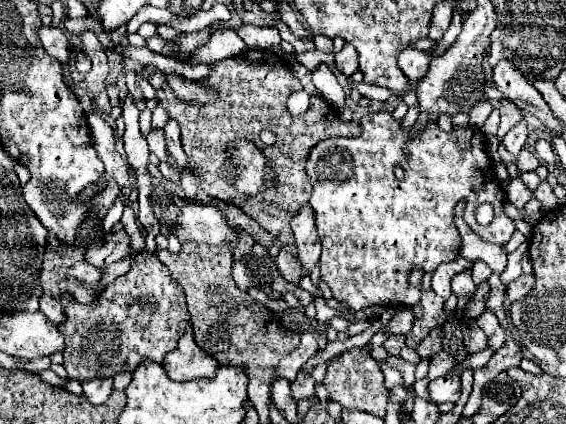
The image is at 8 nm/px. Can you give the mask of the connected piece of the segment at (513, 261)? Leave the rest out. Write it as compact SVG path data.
M528 237L516 251L508 254L506 269L500 275L503 284L508 285L523 273L521 260L524 253L528 251L529 245L530 237Z

